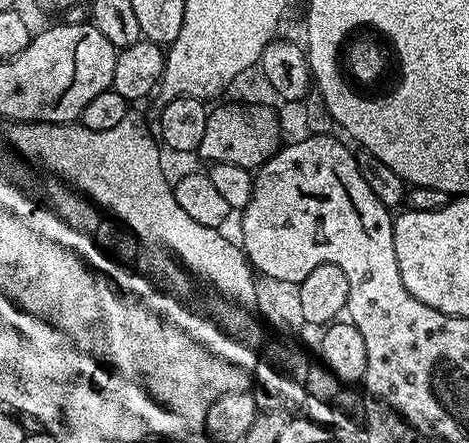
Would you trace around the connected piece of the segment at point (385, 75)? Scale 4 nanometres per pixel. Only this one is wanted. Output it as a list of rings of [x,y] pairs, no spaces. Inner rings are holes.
[[[354,21],[342,37],[338,37],[338,45],[334,45],[334,69],[338,69],[338,81],[349,89],[358,90],[365,101],[390,101],[398,89],[402,89],[402,81],[406,81],[406,65],[402,65],[402,49],[398,49],[398,41],[382,29],[382,25],[374,25],[374,21]]]

